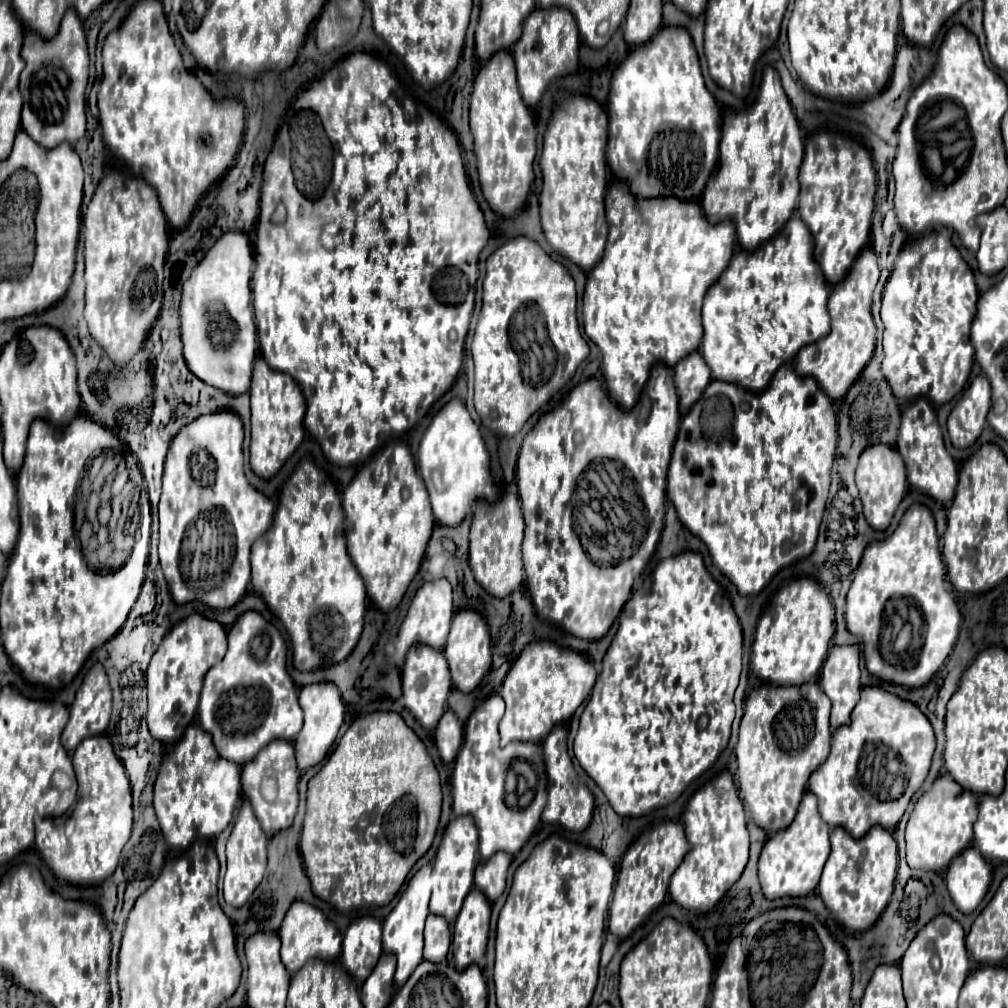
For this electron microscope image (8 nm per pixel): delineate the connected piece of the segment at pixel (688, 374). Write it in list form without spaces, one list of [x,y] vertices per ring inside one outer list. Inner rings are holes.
[[[698,351],[678,361],[674,367],[674,383],[680,397],[680,407],[684,411],[690,411],[690,407],[702,397],[704,389],[710,383],[710,369]]]

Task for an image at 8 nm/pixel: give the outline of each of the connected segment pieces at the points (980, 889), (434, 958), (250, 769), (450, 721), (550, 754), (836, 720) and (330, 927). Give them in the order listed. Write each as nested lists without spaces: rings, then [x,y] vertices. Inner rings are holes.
[[[968,847],[950,863],[946,873],[946,887],[952,903],[962,913],[972,913],[986,897],[992,883],[992,867],[978,855],[976,847]]]
[[[430,913],[424,929],[424,961],[440,963],[446,959],[450,949],[450,935],[452,931],[448,921]]]
[[[274,741],[270,747],[264,747],[246,767],[242,767],[242,793],[250,801],[264,833],[274,837],[292,825],[292,819],[298,809],[298,767],[294,757],[294,747],[288,741]]]
[[[446,711],[446,715],[442,715],[442,723],[438,723],[434,739],[440,757],[446,763],[452,763],[462,747],[462,725],[452,711]]]
[[[558,725],[558,727],[554,727],[554,731],[550,731],[550,735],[542,743],[546,773],[548,773],[548,803],[544,807],[542,821],[544,823],[558,823],[558,825],[566,827],[568,831],[580,833],[590,825],[592,811],[594,811],[594,797],[588,791],[588,787],[580,783],[580,779],[574,771],[574,765],[568,755],[568,747],[566,747],[566,737],[568,737],[566,729],[562,725]]]
[[[834,645],[822,667],[822,691],[832,701],[830,727],[838,729],[850,723],[850,713],[860,699],[860,667],[856,647]]]
[[[304,901],[292,903],[278,935],[282,939],[282,953],[280,953],[282,963],[290,973],[300,971],[306,965],[306,961],[310,961],[310,959],[320,959],[320,961],[332,963],[338,959],[340,949],[342,949],[342,933],[336,929],[336,925],[332,921],[328,921],[320,909],[312,907],[310,903],[304,903]]]

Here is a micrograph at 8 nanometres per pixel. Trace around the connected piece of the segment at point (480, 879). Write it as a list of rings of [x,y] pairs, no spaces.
[[[500,851],[498,855],[494,855],[494,859],[488,859],[486,863],[480,863],[476,867],[474,887],[478,891],[482,891],[488,901],[496,901],[504,893],[510,861],[512,861],[512,857],[502,855],[502,851]]]

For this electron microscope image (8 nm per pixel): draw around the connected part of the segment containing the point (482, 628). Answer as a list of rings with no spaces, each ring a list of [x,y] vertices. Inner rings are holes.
[[[458,611],[454,615],[452,629],[448,635],[448,643],[444,647],[444,657],[446,657],[448,667],[450,667],[454,689],[458,689],[462,693],[470,693],[480,685],[482,677],[492,667],[492,645],[490,645],[490,633],[488,633],[486,621],[478,613]]]

